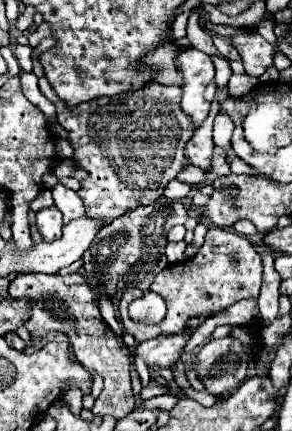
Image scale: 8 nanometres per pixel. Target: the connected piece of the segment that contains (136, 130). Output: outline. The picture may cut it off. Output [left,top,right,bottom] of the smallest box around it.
[38,77,196,226]

